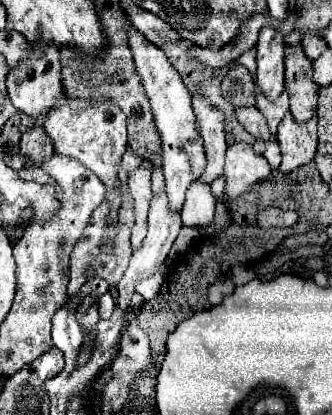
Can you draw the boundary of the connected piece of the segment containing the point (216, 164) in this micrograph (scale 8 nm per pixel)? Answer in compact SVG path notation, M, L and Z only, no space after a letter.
M193 92L193 110L197 114L197 124L205 140L205 154L207 154L207 168L199 180L209 184L223 172L223 158L227 150L223 114L219 114L219 110L199 92Z

